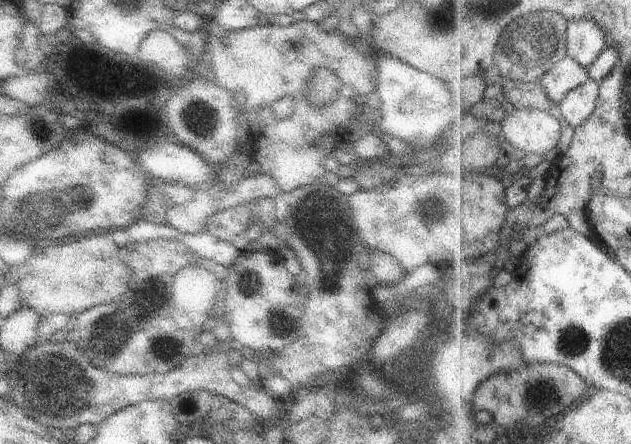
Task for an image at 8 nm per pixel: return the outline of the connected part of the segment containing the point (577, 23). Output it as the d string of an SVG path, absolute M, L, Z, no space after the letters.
M591 19L570 20L569 57L590 68L609 46L607 33Z

